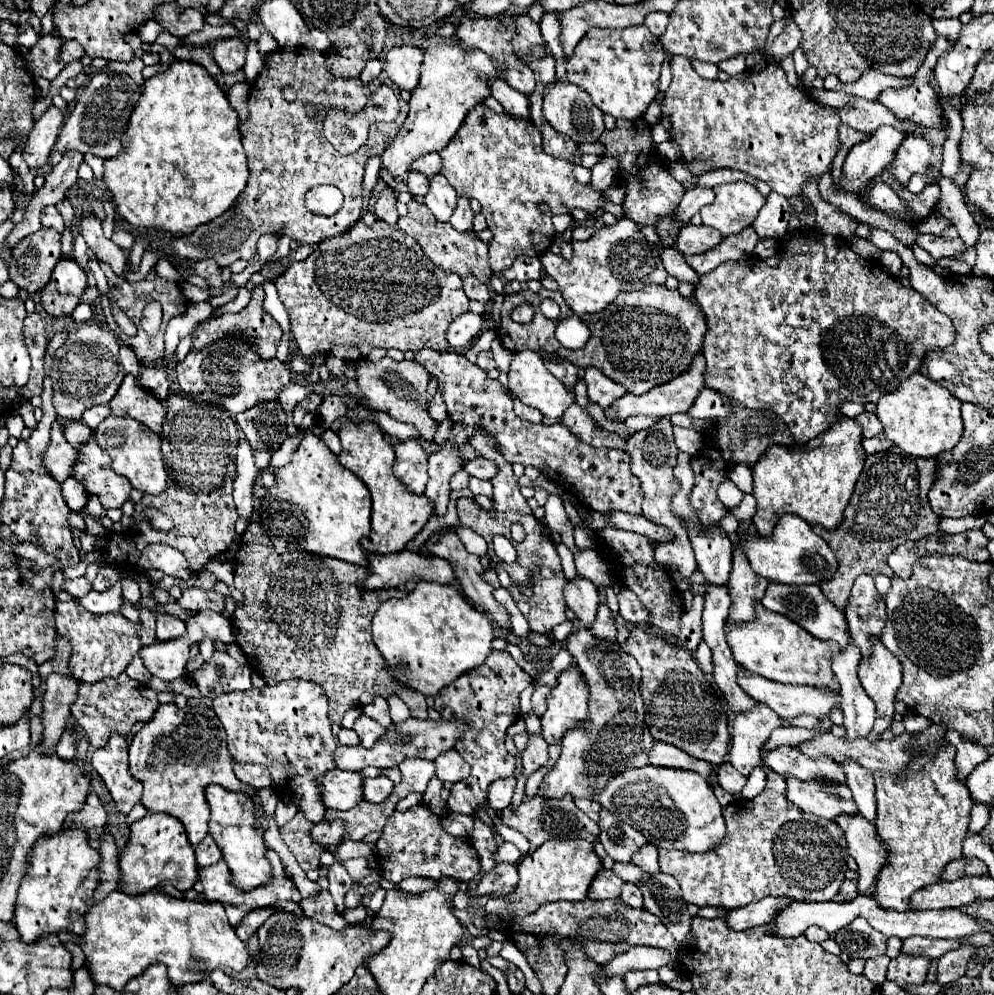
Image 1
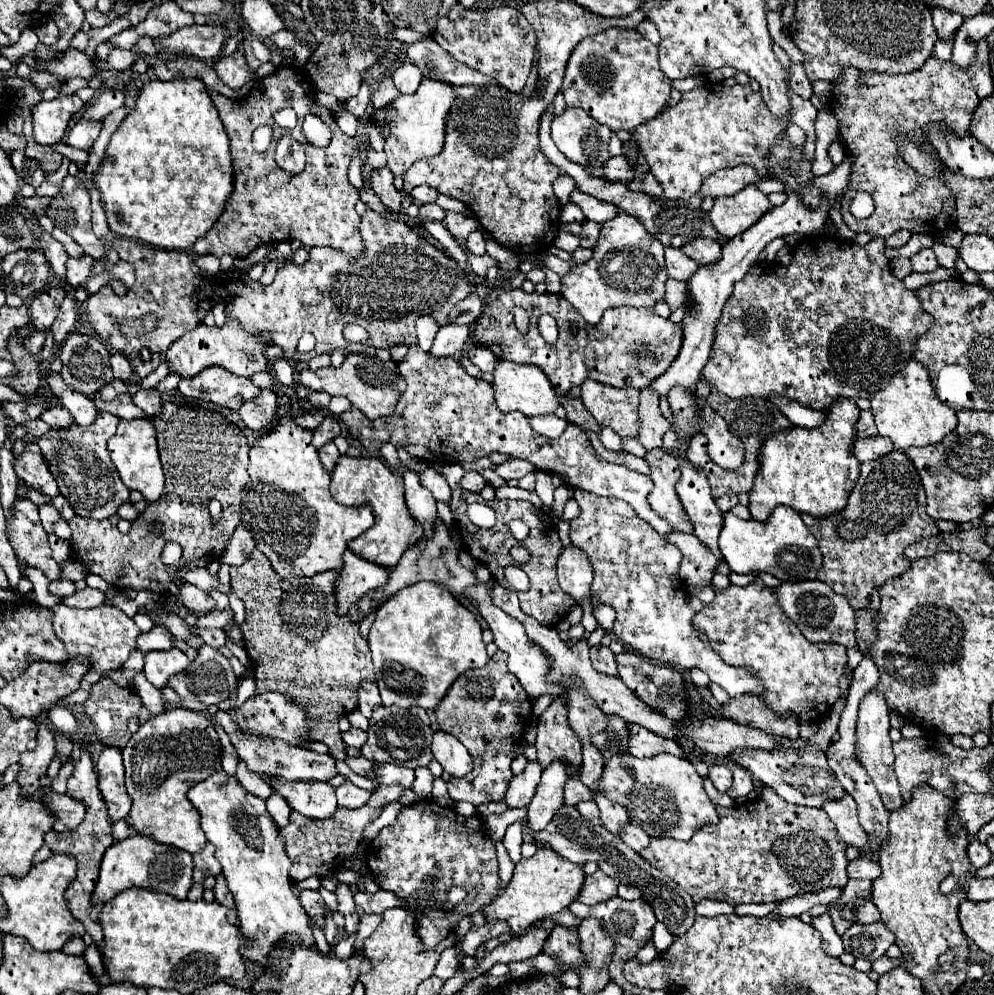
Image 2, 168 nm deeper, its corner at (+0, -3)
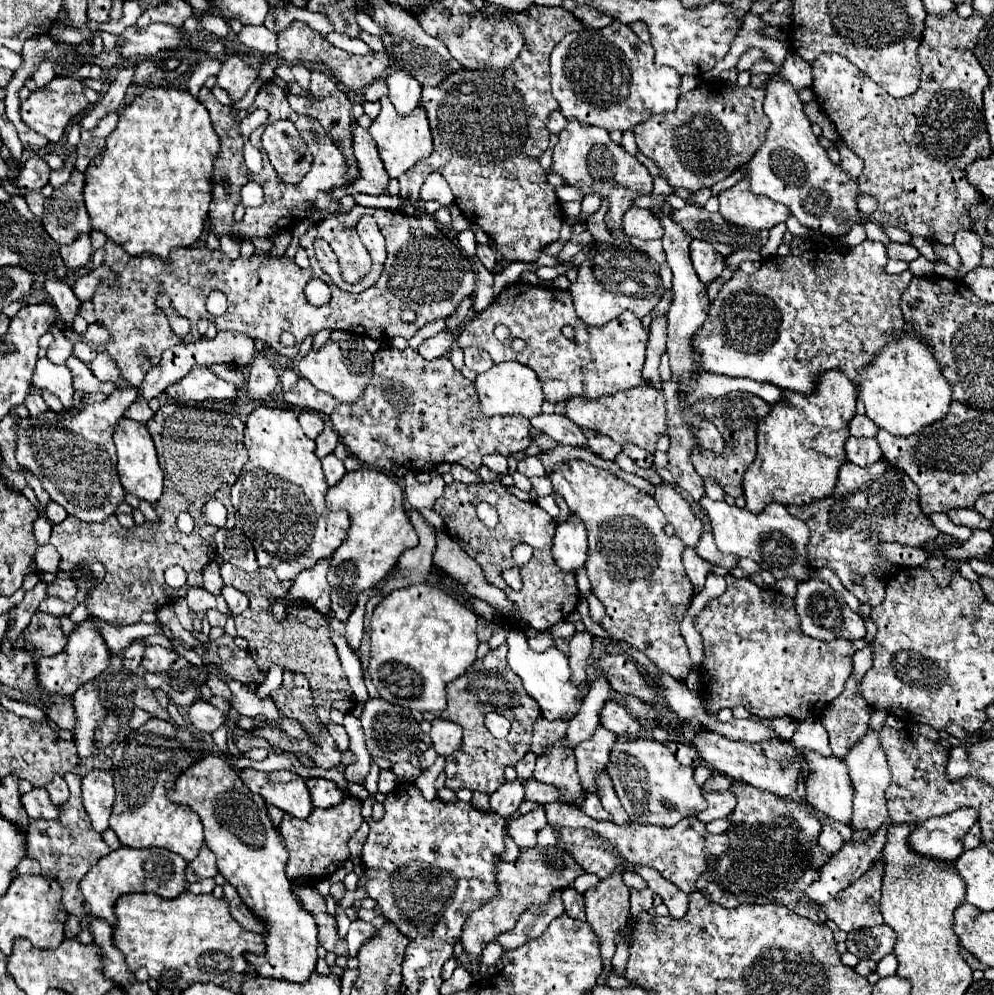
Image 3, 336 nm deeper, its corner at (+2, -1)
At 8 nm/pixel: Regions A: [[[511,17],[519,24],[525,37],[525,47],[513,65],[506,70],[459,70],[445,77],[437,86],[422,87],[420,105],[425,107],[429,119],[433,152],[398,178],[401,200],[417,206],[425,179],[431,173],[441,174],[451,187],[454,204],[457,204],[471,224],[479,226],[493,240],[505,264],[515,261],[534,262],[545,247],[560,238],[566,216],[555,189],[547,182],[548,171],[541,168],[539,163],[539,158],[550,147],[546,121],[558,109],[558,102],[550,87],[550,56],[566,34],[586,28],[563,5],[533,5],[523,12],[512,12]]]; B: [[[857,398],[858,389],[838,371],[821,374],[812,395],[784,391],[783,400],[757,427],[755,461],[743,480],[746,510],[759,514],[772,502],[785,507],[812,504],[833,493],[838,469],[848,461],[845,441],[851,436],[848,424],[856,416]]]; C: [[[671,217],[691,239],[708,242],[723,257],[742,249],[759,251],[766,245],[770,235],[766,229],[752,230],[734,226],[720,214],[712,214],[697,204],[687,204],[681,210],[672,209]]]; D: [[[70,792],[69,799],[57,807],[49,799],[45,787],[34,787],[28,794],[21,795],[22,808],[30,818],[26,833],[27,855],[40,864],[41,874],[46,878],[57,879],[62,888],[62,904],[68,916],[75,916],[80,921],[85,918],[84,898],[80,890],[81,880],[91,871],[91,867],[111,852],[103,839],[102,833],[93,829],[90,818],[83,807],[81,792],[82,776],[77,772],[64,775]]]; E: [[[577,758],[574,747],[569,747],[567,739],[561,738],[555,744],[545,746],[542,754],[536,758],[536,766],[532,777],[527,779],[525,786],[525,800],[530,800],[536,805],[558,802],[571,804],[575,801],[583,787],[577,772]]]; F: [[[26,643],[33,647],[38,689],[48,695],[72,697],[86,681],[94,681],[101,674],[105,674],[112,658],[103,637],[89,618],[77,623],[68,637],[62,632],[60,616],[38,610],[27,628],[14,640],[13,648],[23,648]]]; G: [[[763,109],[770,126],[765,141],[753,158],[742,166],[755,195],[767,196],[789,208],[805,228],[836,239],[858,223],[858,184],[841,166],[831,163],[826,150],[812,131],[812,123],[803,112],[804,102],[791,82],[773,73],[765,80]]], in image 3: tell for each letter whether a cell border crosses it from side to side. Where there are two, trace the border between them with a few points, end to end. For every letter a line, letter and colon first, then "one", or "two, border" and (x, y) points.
A: one
B: one
C: one
D: two, border (60, 807), (59, 815), (56, 819), (30, 819)
E: two, border (532, 778), (546, 783), (553, 783), (559, 789), (560, 800)
F: two, border (67, 636), (64, 648), (60, 652), (50, 656), (42, 656), (36, 661)
G: one

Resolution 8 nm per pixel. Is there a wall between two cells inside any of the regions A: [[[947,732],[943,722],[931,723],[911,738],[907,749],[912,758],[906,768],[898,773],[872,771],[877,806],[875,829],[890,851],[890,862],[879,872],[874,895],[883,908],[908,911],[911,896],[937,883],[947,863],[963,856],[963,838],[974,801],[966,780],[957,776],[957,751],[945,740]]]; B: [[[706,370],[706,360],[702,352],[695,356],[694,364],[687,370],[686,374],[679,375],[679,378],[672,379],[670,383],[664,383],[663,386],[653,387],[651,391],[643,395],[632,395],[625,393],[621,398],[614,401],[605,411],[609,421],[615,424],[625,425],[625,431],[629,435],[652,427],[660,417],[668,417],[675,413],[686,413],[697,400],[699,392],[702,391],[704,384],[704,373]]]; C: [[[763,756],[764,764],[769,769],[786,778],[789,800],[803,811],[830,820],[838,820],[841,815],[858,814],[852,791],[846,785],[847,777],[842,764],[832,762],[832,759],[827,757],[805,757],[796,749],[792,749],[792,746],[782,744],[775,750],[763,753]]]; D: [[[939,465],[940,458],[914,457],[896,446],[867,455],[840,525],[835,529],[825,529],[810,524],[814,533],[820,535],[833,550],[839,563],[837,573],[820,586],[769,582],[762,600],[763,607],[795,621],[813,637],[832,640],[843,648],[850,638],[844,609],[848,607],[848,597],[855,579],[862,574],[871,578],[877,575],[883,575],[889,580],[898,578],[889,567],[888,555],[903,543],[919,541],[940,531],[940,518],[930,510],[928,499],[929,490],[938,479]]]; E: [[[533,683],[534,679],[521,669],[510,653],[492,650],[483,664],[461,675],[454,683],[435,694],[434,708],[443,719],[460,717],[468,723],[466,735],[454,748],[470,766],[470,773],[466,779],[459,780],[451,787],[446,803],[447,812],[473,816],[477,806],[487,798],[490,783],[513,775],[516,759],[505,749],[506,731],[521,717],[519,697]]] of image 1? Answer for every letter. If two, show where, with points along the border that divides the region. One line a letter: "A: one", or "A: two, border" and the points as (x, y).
A: one
B: two, border (657, 418), (651, 415), (634, 415), (627, 417), (621, 423)
C: two, border (786, 778), (796, 777), (804, 781), (820, 778), (825, 781), (834, 781), (845, 785)
D: two, border (820, 586), (822, 594), (843, 611)
E: one

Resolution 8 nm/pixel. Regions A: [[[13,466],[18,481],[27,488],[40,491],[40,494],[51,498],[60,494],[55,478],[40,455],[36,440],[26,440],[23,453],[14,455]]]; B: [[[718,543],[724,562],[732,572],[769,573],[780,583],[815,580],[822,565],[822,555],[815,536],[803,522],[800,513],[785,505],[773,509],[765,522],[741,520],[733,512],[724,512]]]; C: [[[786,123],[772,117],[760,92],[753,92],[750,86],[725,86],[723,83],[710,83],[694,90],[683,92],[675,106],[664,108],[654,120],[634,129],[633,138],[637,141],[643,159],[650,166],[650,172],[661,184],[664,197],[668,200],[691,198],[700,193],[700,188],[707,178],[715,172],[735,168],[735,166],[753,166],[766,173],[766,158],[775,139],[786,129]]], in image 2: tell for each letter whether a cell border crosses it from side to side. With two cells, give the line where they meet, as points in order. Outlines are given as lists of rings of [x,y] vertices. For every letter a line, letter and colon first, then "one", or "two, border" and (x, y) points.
A: one
B: one
C: one

